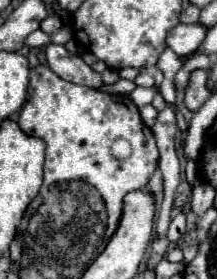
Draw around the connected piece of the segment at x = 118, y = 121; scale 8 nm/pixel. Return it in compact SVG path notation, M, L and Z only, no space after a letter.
M37 65L31 69L29 99L23 105L17 123L25 135L39 137L47 145L43 189L55 181L81 179L91 183L105 201L111 237L123 213L123 197L129 191L145 189L159 161L155 137L143 123L131 97L69 83L53 73L49 65Z

